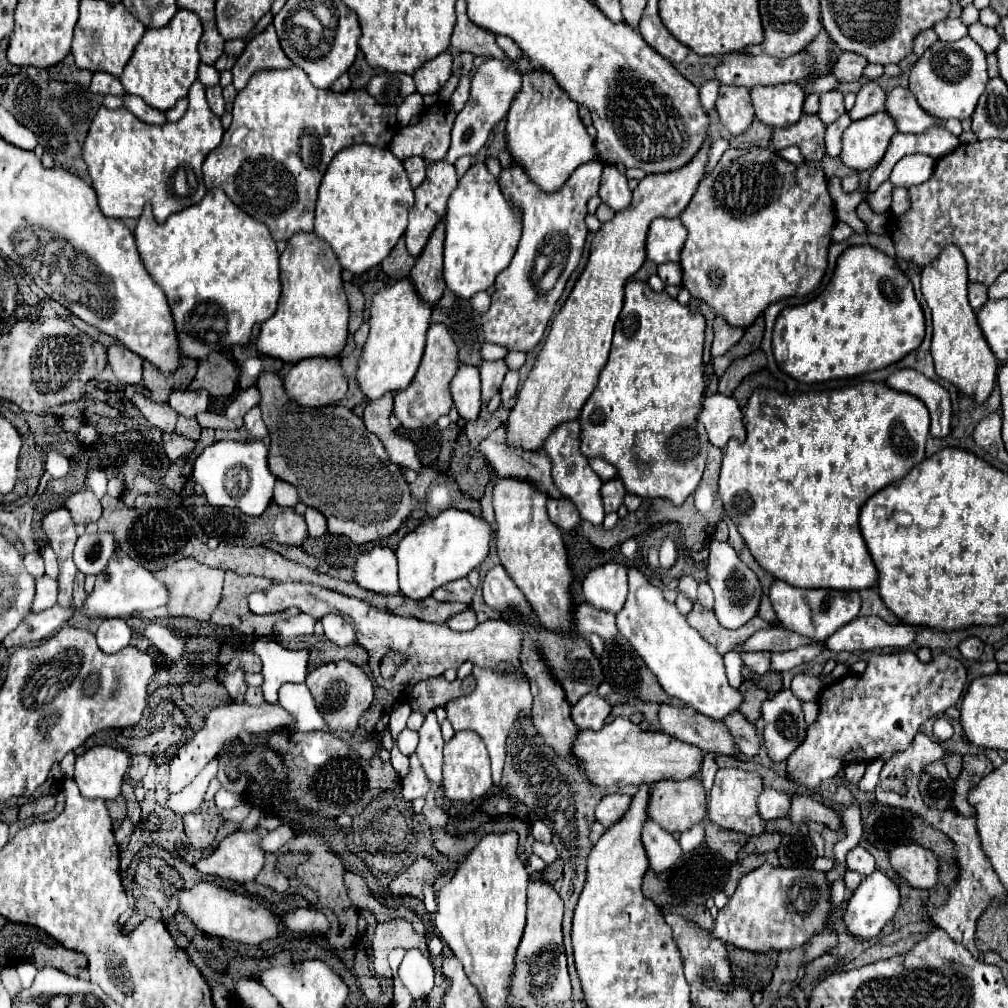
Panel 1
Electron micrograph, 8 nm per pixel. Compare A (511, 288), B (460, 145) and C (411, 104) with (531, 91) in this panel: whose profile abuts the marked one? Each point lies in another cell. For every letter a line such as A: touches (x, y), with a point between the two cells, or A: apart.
A: touches (539, 185)
B: touches (515, 96)
C: apart

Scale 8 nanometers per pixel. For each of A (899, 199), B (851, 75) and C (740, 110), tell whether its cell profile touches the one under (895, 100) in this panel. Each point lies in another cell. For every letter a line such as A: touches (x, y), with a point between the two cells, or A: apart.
A: apart
B: apart
C: apart

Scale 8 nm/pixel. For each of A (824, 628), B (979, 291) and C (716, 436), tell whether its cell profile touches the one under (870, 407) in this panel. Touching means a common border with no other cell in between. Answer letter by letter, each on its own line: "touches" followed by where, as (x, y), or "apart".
A: touches (814, 587)
B: apart
C: touches (745, 431)

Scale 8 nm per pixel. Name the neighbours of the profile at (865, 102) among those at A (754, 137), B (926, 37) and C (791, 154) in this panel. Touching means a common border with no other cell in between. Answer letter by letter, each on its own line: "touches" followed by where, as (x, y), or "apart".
A: apart
B: apart
C: apart

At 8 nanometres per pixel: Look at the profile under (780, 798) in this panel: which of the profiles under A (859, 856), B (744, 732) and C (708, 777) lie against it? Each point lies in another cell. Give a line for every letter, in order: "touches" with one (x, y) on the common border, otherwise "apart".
A: apart
B: apart
C: apart

